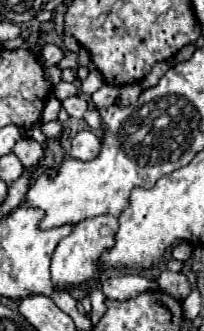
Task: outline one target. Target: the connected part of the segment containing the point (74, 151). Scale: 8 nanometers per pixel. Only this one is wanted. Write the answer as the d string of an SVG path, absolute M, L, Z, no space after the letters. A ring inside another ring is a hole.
M78 131L76 137L72 139L70 157L80 159L80 161L90 161L90 159L98 157L100 145L102 145L102 141L94 133L90 133L90 131Z

